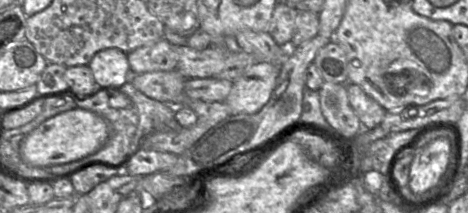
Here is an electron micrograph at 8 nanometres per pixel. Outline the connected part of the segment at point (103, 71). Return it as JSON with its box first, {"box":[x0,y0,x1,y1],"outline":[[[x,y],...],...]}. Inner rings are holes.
{"box":[88,48,130,88],"outline":[[[107,48],[97,52],[88,66],[95,82],[101,88],[120,88],[130,81],[127,54],[118,48]]]}

